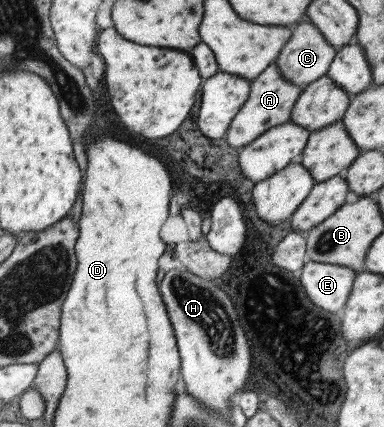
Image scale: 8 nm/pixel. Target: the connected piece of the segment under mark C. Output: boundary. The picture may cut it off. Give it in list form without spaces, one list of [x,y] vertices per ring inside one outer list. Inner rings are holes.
[[[299,23],[274,63],[285,82],[303,88],[326,75],[336,50],[314,25]]]

